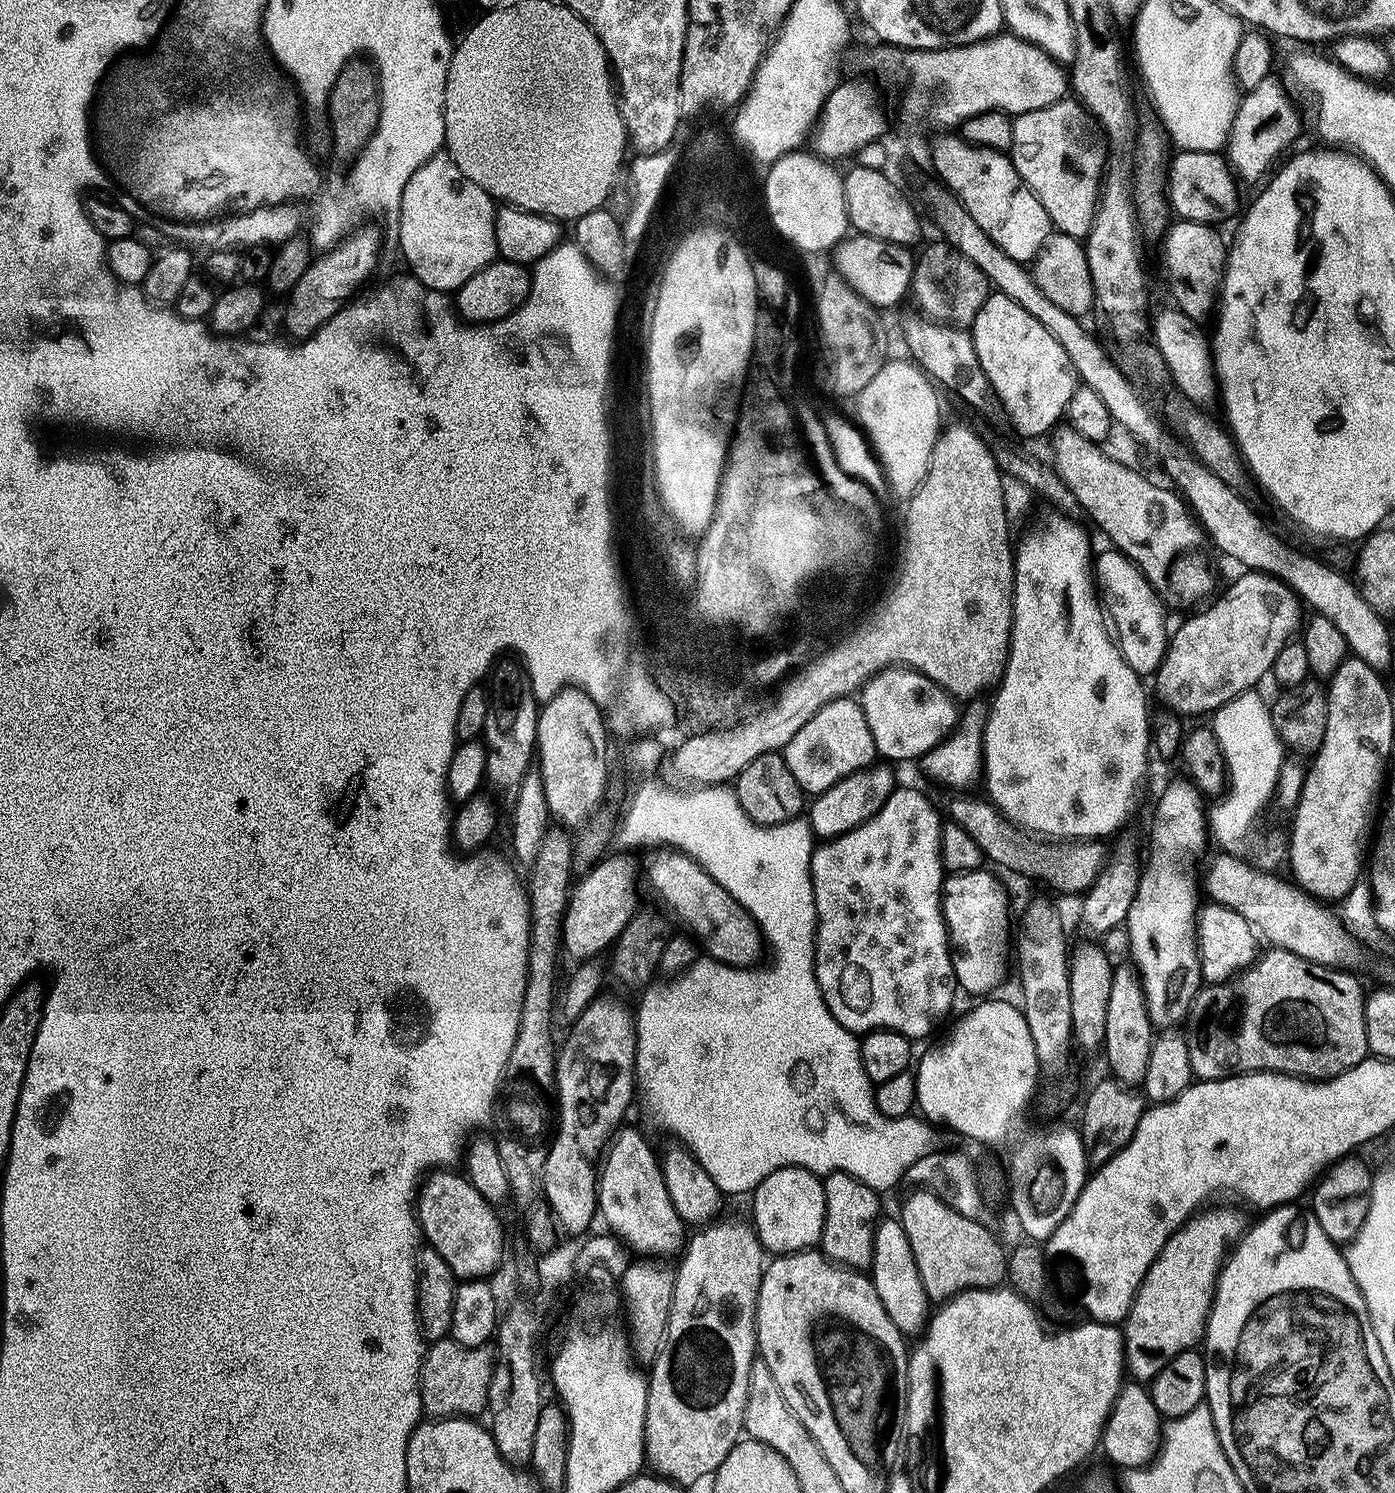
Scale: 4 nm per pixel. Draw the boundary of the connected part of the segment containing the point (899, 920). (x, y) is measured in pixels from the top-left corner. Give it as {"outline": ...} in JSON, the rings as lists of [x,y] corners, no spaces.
{"outline":[[[898,786],[886,798],[882,810],[874,814],[862,826],[850,830],[841,836],[833,836],[817,843],[812,851],[811,876],[813,882],[814,906],[816,907],[816,976],[822,1003],[834,1014],[834,1018],[846,1031],[863,1034],[874,1032],[878,1028],[894,1030],[908,1037],[913,1042],[919,1042],[923,1036],[928,1036],[940,1020],[948,1016],[952,1003],[956,1000],[958,985],[954,975],[954,952],[948,939],[948,928],[944,925],[944,908],[940,897],[944,890],[944,863],[940,857],[940,825],[942,817],[938,809],[932,805],[932,800],[924,792],[916,788]]]}

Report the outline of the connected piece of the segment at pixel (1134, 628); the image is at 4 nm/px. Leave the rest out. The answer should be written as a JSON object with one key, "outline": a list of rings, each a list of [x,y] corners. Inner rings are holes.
{"outline":[[[1107,551],[1095,557],[1094,580],[1102,593],[1102,604],[1110,617],[1120,652],[1135,672],[1155,673],[1164,660],[1164,651],[1168,648],[1170,639],[1170,627],[1168,628],[1168,620],[1164,617],[1165,601],[1123,552]]]}

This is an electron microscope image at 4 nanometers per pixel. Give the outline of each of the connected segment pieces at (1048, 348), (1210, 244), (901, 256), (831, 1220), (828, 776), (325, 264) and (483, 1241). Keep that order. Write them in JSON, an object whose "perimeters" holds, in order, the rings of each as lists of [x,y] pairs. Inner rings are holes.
{"perimeters":[[[[999,294],[988,295],[982,310],[978,310],[976,320],[970,326],[970,333],[975,341],[978,362],[1000,399],[1007,423],[1012,423],[1024,436],[1051,433],[1057,427],[1059,416],[1065,415],[1070,398],[1078,387],[1076,371],[1068,363],[1066,350],[1062,350],[1058,338],[1050,338],[1050,330],[1046,330],[1046,326],[1042,326],[1042,322],[1036,318],[1030,318],[1030,314],[1026,314],[1018,302]]],[[[1177,219],[1169,223],[1163,233],[1164,239],[1164,276],[1168,279],[1168,292],[1172,295],[1171,303],[1197,322],[1204,322],[1208,315],[1211,317],[1218,308],[1220,284],[1224,280],[1224,265],[1226,263],[1226,240],[1216,233],[1217,229],[1210,224],[1199,224],[1193,220]]],[[[849,235],[834,249],[835,271],[868,304],[877,310],[892,308],[903,296],[909,295],[912,287],[914,256],[905,245],[891,244],[873,236]]],[[[842,1171],[829,1172],[823,1181],[826,1214],[820,1250],[837,1263],[857,1270],[867,1269],[872,1263],[875,1225],[880,1216],[879,1193]]],[[[841,698],[822,706],[802,731],[790,738],[782,755],[803,791],[819,794],[858,769],[869,767],[878,753],[861,705],[855,699]]],[[[357,227],[351,234],[345,235],[332,251],[317,255],[302,274],[302,278],[298,278],[291,292],[287,293],[288,305],[284,308],[284,328],[292,335],[293,341],[309,340],[335,312],[345,307],[346,302],[351,301],[361,291],[359,288],[371,278],[372,271],[380,260],[380,236],[374,229],[362,227]]],[[[433,1170],[425,1175],[418,1188],[416,1218],[427,1247],[438,1252],[446,1260],[446,1265],[461,1281],[491,1277],[491,1272],[499,1266],[504,1248],[504,1230],[496,1217],[497,1209],[474,1188],[467,1176],[456,1170]]]]}

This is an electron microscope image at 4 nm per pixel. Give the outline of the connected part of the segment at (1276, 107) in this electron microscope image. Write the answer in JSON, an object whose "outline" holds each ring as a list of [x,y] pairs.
{"outline":[[[1269,74],[1258,82],[1258,86],[1247,89],[1241,95],[1230,126],[1226,159],[1241,181],[1256,180],[1268,167],[1271,169],[1277,163],[1276,155],[1286,151],[1299,136],[1300,116],[1287,90],[1275,80],[1275,75]]]}

